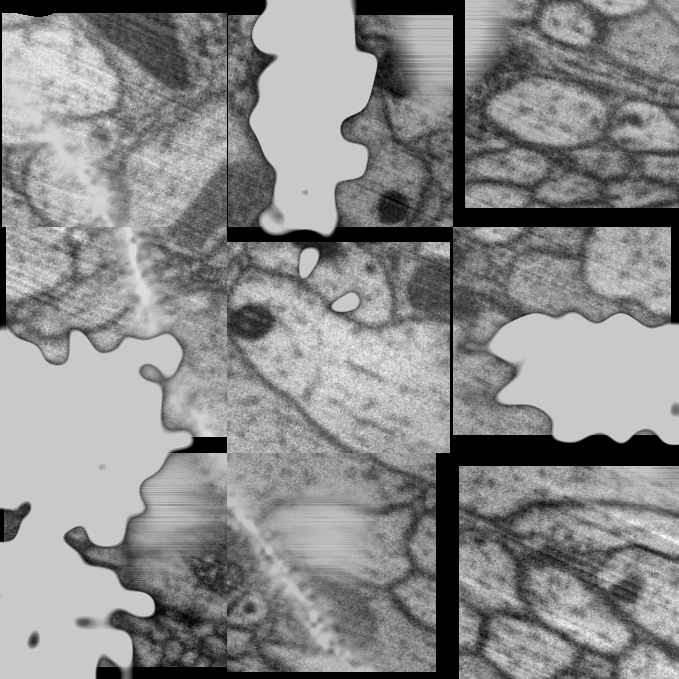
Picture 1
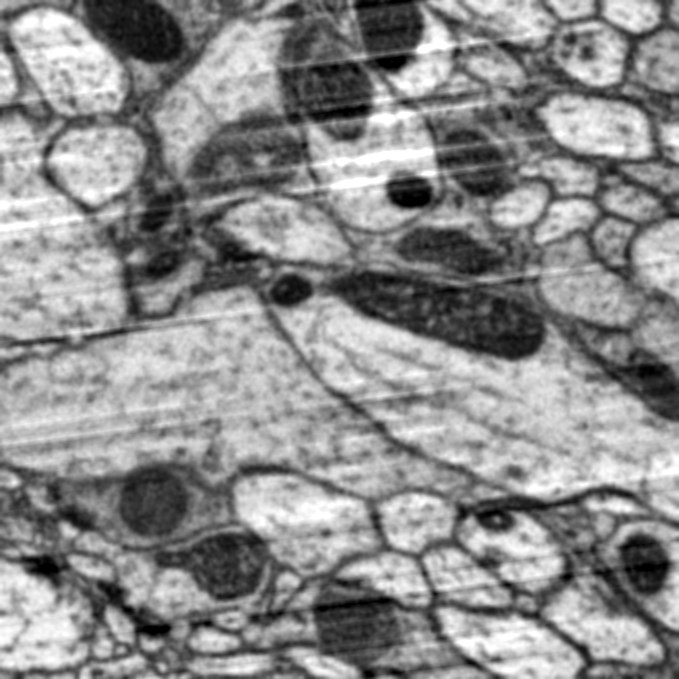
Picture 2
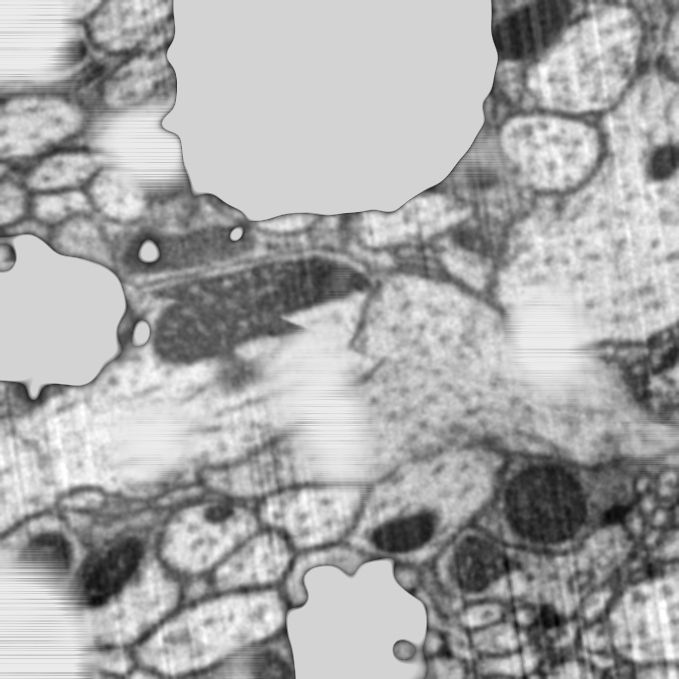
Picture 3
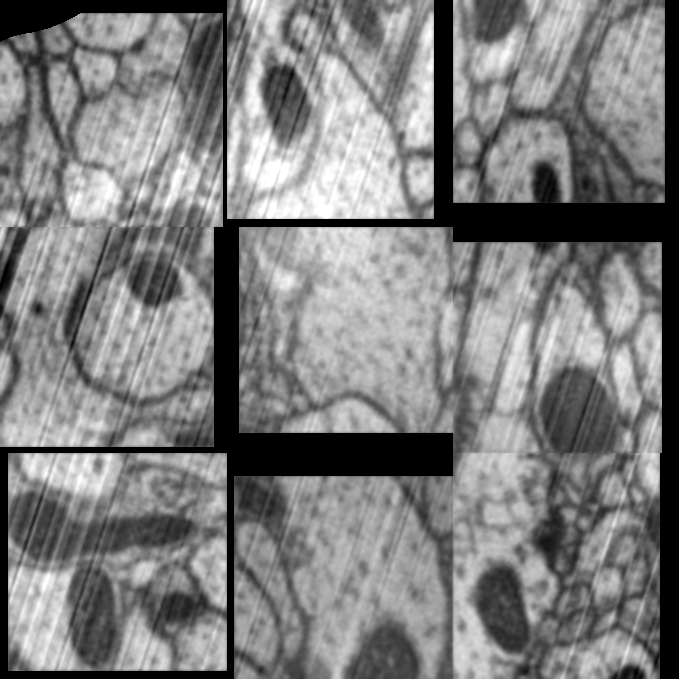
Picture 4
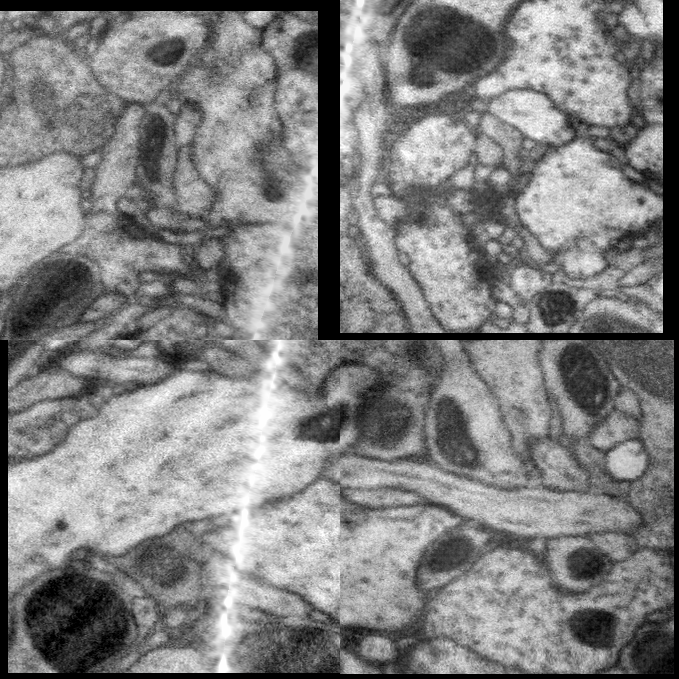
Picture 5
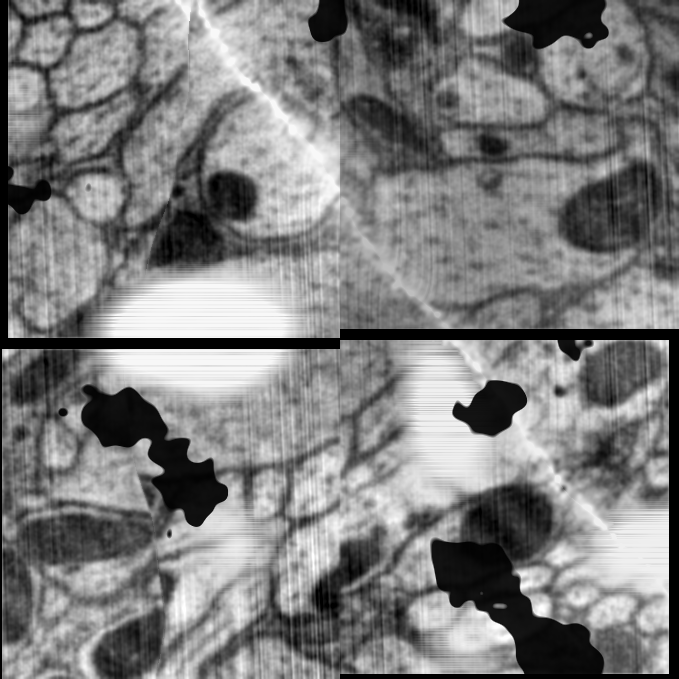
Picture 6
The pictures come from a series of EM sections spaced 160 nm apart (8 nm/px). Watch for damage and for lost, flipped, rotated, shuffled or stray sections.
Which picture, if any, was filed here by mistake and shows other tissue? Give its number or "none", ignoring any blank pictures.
5

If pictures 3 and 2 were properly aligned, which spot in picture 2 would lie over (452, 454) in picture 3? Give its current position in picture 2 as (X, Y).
(244, 450)

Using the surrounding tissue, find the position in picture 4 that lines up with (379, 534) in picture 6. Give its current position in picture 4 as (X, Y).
(529, 310)

